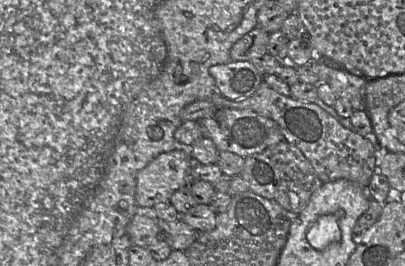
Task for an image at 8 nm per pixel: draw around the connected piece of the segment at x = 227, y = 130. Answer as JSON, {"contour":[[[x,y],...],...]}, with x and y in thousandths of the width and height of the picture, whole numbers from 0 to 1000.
{"contour":[[[541,406],[523,436],[499,444],[489,459],[501,515],[519,519],[541,568],[568,568],[600,594],[642,575],[704,526],[681,459],[617,414]]]}

